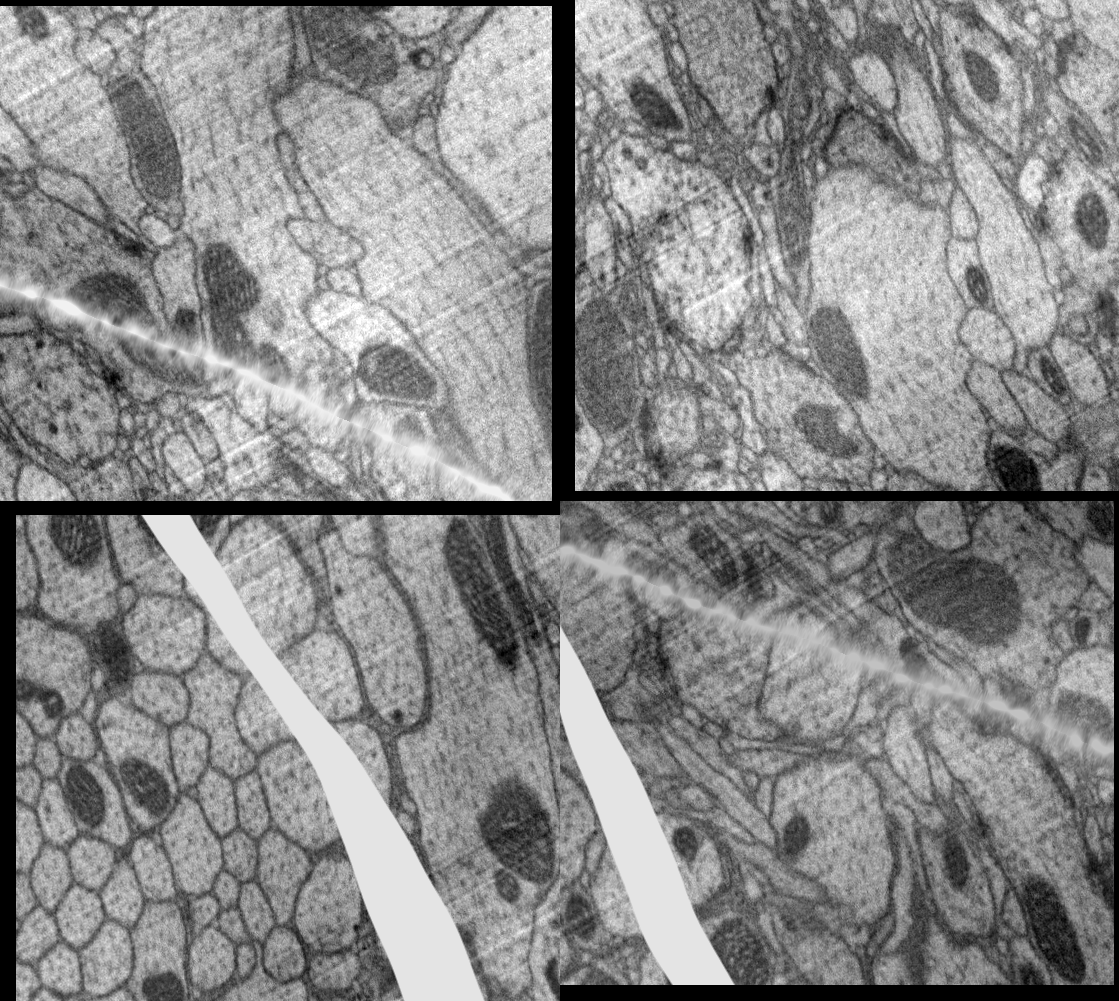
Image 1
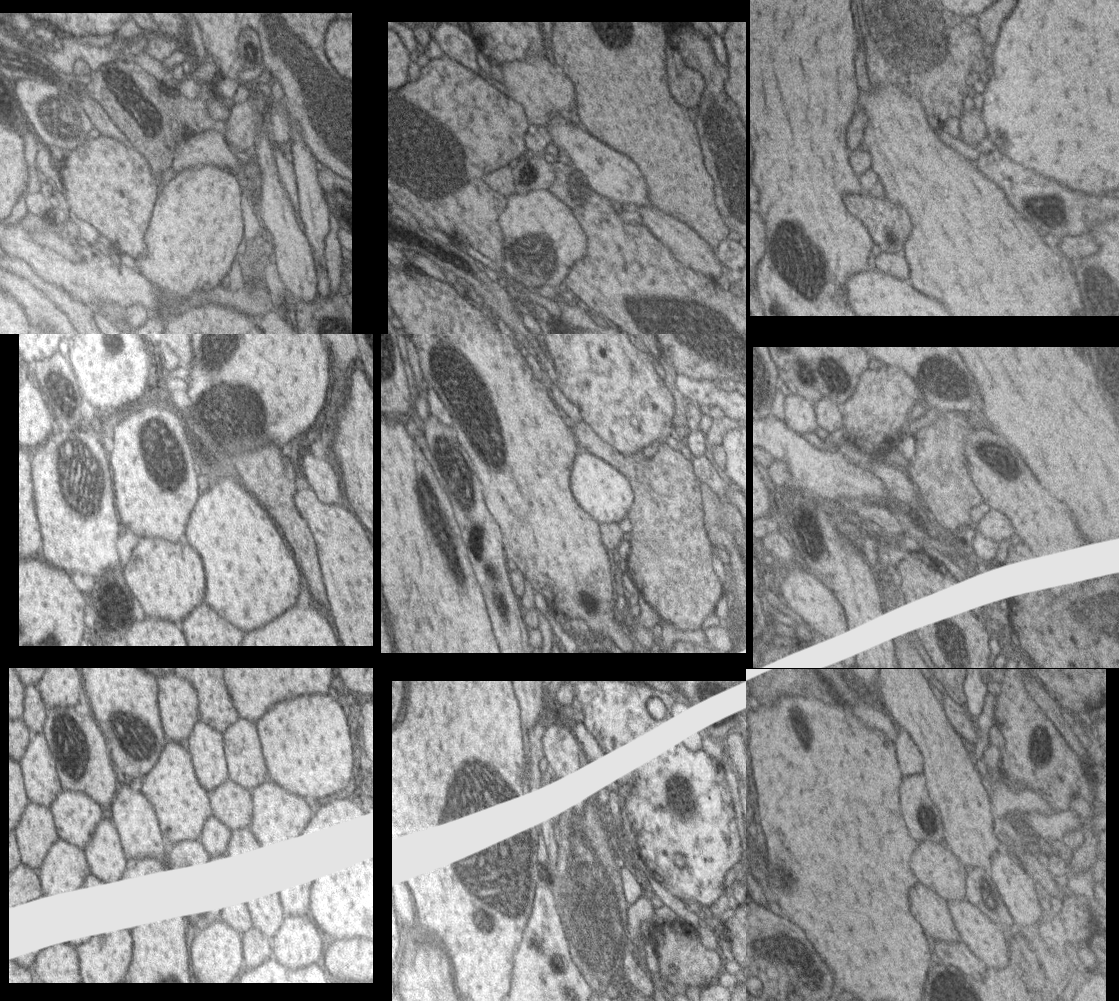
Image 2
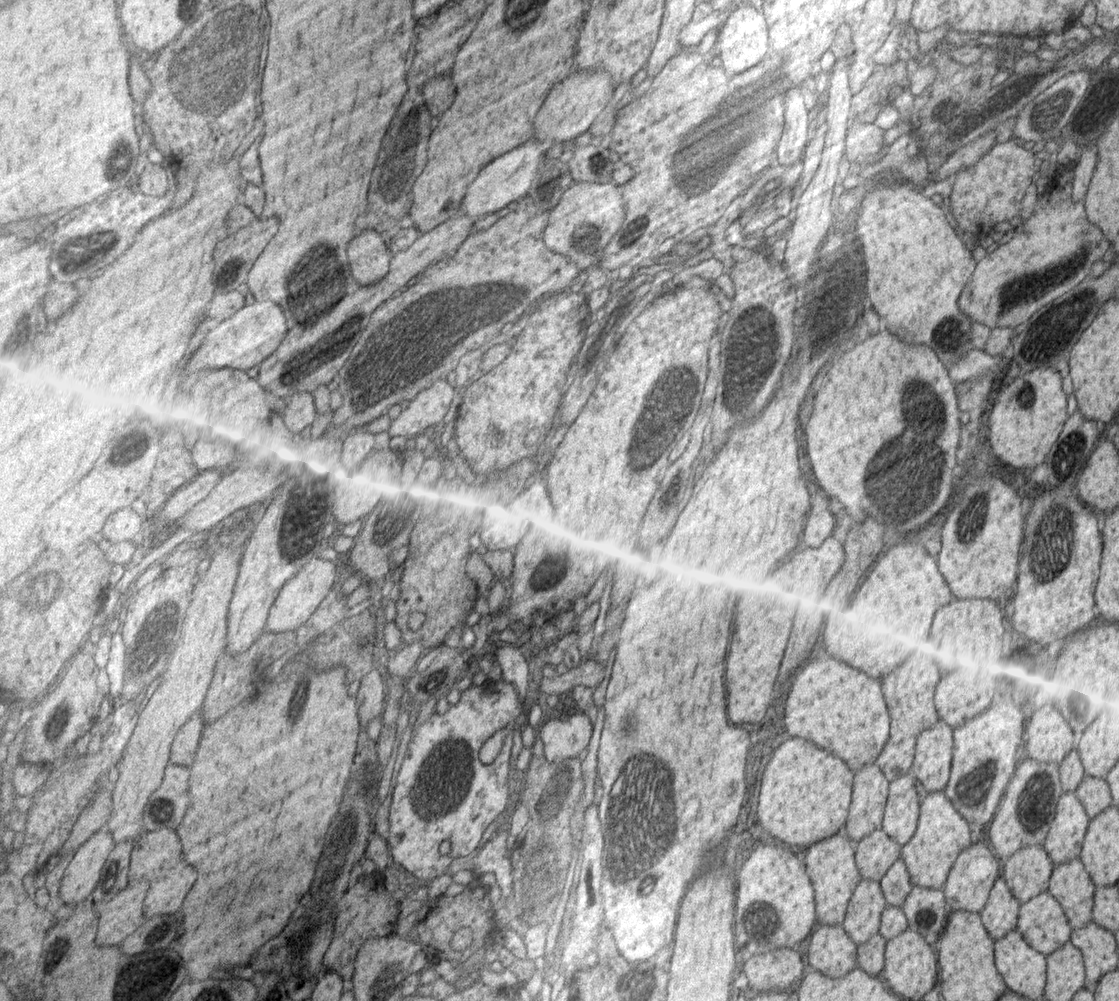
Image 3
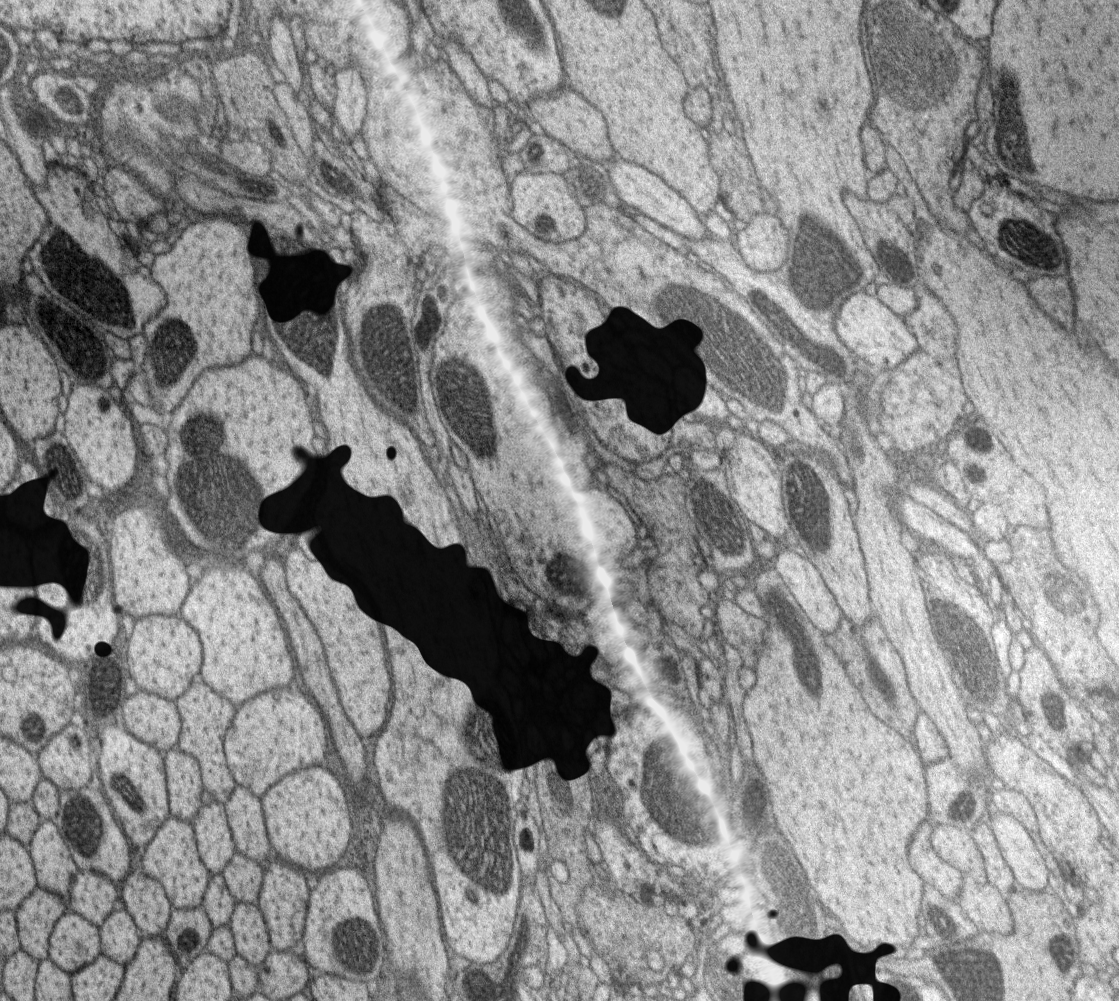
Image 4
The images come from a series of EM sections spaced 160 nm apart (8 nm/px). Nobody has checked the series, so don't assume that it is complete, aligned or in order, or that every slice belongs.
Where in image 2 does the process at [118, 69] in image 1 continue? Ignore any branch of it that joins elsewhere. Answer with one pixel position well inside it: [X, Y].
[739, 194]

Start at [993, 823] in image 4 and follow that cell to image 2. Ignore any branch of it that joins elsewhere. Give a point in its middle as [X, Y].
[1018, 890]

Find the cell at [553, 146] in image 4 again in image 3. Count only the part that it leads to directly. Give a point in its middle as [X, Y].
[590, 163]

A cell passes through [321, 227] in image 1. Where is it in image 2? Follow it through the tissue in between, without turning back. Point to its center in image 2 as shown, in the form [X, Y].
[891, 228]

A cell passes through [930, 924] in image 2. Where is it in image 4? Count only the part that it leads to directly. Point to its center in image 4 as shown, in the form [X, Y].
[922, 857]

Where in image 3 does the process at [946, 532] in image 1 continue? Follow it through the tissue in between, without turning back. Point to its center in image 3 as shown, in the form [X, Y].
[742, 38]

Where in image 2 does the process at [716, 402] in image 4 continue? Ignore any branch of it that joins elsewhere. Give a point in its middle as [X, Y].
[825, 473]

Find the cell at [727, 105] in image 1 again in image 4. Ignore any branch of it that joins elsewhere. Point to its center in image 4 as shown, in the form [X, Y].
[661, 504]

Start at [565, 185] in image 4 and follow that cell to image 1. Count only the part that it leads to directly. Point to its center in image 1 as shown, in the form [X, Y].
[1094, 695]

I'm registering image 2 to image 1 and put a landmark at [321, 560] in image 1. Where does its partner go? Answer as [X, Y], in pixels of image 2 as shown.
[295, 510]

